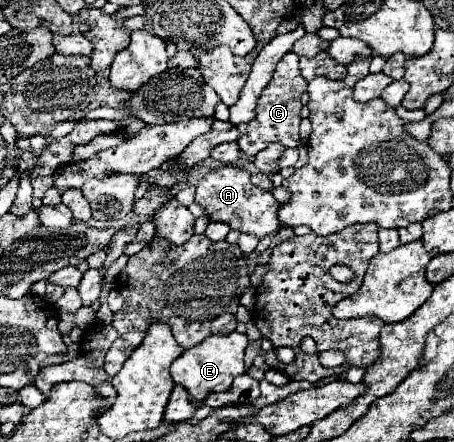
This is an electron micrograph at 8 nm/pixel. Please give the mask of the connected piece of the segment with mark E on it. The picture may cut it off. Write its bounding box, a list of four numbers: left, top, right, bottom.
[171,332,249,404]

